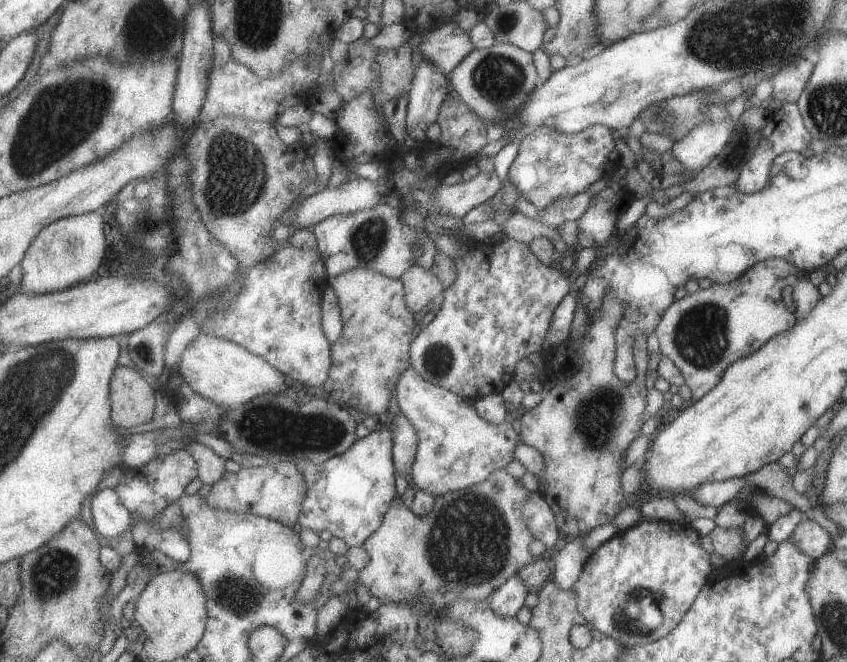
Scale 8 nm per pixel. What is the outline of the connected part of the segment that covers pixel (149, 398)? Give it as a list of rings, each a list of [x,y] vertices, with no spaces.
[[[120,365],[111,382],[112,418],[116,426],[131,428],[155,416],[155,390],[145,375]]]

